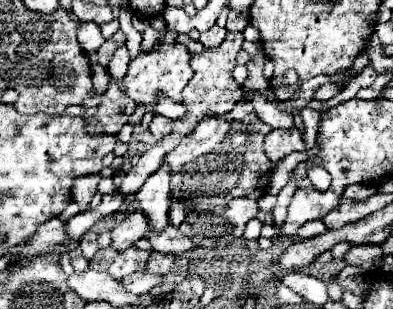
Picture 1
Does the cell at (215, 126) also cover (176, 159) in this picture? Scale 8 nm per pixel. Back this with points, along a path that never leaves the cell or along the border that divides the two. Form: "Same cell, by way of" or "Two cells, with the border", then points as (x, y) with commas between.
Same cell, by way of (192, 141)

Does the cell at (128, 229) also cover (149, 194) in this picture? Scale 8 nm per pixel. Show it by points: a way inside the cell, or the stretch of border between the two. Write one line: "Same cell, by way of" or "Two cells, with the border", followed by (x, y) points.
Two cells, with the border (140, 210), (145, 215), (146, 224), (147, 226), (149, 226), (149, 229), (145, 230), (144, 238)

